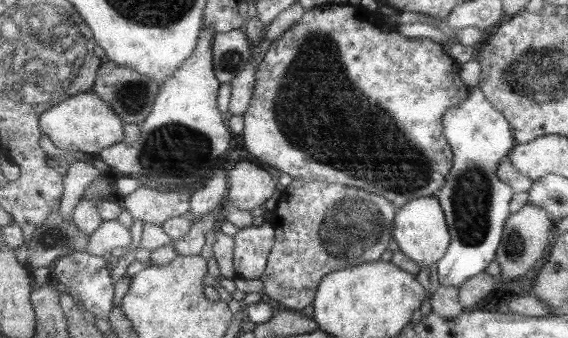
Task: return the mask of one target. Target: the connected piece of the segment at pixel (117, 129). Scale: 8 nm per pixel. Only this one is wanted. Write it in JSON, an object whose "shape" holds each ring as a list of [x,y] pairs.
{"shape":[[[93,90],[66,99],[41,116],[41,130],[60,150],[79,150],[92,155],[123,143],[124,124],[121,115],[116,114],[113,107]]]}

